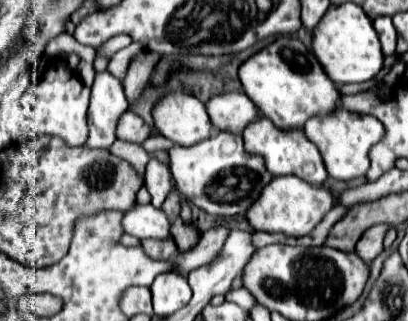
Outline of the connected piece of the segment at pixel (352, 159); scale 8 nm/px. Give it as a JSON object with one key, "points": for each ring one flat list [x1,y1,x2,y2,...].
{"points":[[338,109,334,117,312,117,304,125,306,137,318,147,322,153,326,171,330,177,338,181,352,181,358,177,366,177,370,169,370,149,384,137,384,125,370,115,360,115,360,113,350,113,344,109]]}

